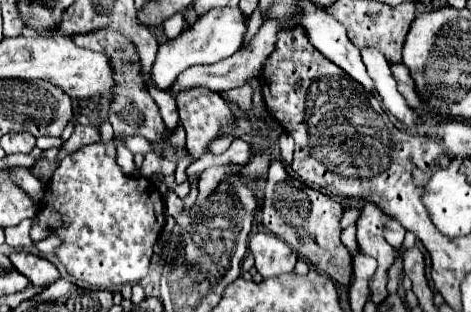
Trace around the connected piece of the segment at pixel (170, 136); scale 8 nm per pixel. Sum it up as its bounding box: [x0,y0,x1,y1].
[72,31,184,175]

